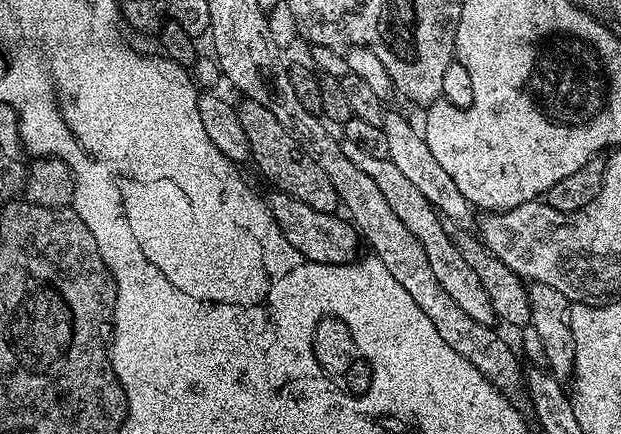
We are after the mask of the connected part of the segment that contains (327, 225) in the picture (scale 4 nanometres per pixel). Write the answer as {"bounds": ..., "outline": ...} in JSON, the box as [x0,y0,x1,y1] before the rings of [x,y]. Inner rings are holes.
{"bounds":[267,191,363,264],"outline":[[[270,191],[267,203],[283,238],[295,246],[295,250],[302,252],[308,260],[323,262],[324,264],[348,264],[358,259],[363,241],[356,228],[344,215],[311,210],[307,202],[299,202],[299,198],[291,198],[286,192]]]}

